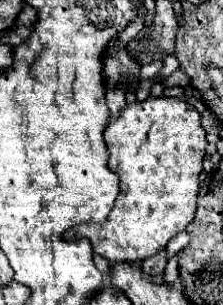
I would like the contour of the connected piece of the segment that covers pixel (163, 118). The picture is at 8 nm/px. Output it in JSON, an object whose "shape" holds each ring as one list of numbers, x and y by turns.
{"shape":[[147,98,143,102,129,104,121,110,121,116,105,128,105,142,109,146,109,170,119,176,119,196,107,220,101,224,89,222,65,232,63,240,89,240,91,250,111,264,115,262,143,262,149,256,161,252,171,238,185,230,197,210,199,172,205,158,205,130,201,128,201,114,179,98]]}

